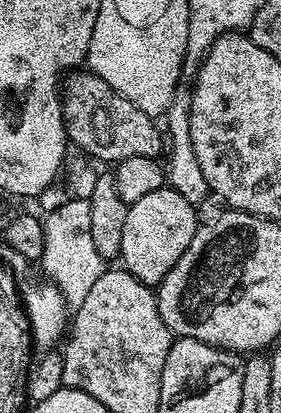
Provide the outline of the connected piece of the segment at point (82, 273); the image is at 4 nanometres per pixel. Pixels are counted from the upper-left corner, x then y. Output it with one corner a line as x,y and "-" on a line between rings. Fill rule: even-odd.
64,199
63,205
54,212
46,213
43,220
43,233
45,234
45,250
41,261
41,272
52,284
59,287
63,301
68,309
74,310
85,302
89,290
93,290
97,278
105,270
105,262
101,254
97,254
97,246
93,246
93,233
89,231
90,199
71,200

